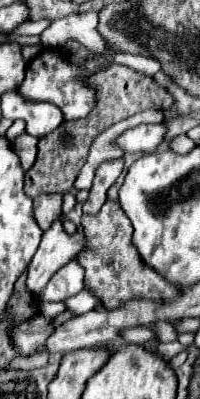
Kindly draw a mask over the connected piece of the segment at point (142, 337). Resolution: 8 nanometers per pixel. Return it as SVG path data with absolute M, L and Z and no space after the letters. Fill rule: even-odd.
M139 327L134 329L124 329L121 338L128 344L143 344L156 338L156 334L148 328Z

